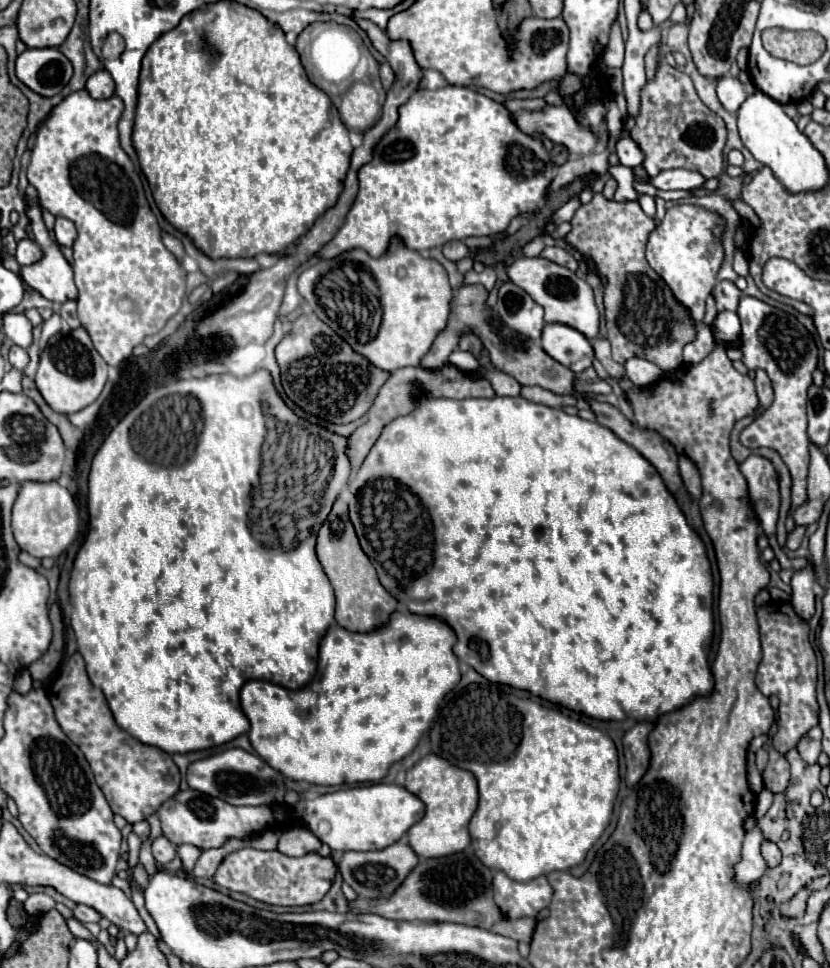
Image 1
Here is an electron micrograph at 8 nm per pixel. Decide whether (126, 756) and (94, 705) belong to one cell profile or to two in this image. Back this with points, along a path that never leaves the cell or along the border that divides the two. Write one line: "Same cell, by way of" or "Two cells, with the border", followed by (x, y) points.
Same cell, by way of (115, 731)

